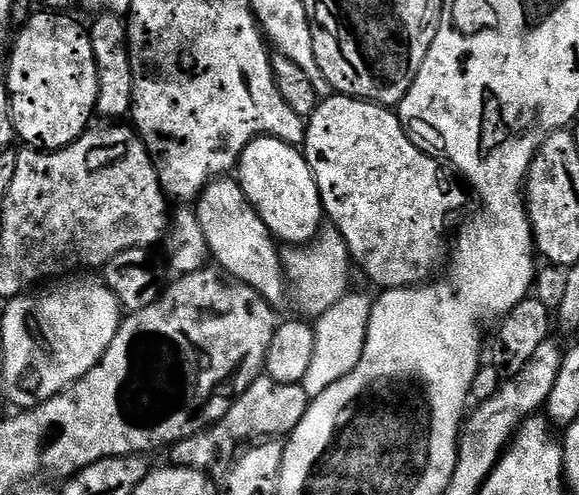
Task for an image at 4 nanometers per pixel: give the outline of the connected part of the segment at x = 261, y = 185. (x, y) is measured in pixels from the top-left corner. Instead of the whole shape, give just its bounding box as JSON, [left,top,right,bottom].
[236,136,324,246]

